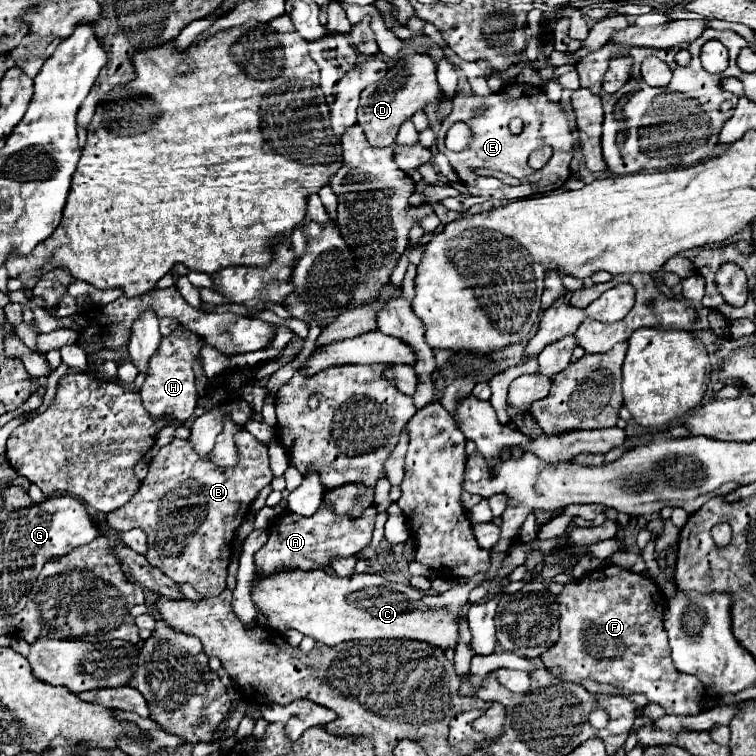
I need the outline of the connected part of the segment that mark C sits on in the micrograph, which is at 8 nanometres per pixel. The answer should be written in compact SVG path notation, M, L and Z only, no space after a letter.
M278 570L270 576L256 572L252 602L276 632L298 630L328 646L346 640L408 638L448 650L456 648L458 640L458 624L454 620L456 604L452 604L450 590L438 596L426 596L422 590L390 582L382 574L340 578L324 570Z

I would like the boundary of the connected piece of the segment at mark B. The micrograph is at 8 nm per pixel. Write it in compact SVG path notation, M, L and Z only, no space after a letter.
M240 428L236 432L236 446L238 446L238 464L232 468L220 468L210 462L210 458L200 456L192 442L188 440L174 440L170 446L160 448L156 460L150 464L148 476L142 480L138 494L134 494L132 502L126 506L106 514L106 522L118 530L140 528L148 534L148 562L162 570L174 582L186 582L204 598L218 596L226 590L226 570L230 562L230 550L234 542L234 534L250 514L250 504L258 496L258 492L272 482L272 472L268 466L268 448L260 444L248 430Z

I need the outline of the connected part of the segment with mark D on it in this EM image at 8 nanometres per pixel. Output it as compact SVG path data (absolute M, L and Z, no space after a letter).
M410 54L398 60L398 64L392 70L388 70L382 80L362 90L358 106L358 124L362 126L370 146L386 148L394 144L396 134L404 120L412 118L416 110L422 110L424 106L438 100L440 100L440 86L436 82L436 66L432 58L426 54Z

